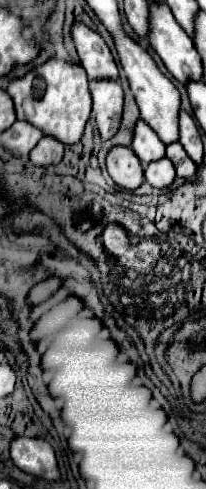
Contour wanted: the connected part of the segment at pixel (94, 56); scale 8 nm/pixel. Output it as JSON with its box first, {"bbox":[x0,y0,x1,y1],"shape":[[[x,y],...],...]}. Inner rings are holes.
{"bbox":[73,23,119,81],"shape":[[[75,23],[73,41],[81,57],[81,65],[87,71],[89,81],[101,81],[101,79],[117,81],[119,79],[119,69],[113,59],[113,53],[101,35],[91,31],[83,23]]]}

